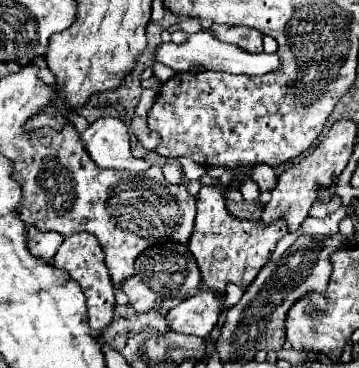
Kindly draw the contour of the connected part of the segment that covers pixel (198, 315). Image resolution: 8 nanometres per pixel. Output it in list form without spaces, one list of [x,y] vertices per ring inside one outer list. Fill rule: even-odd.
[[[199,289],[193,297],[187,297],[177,307],[167,311],[167,323],[177,333],[207,337],[219,319],[223,303],[225,297]]]

